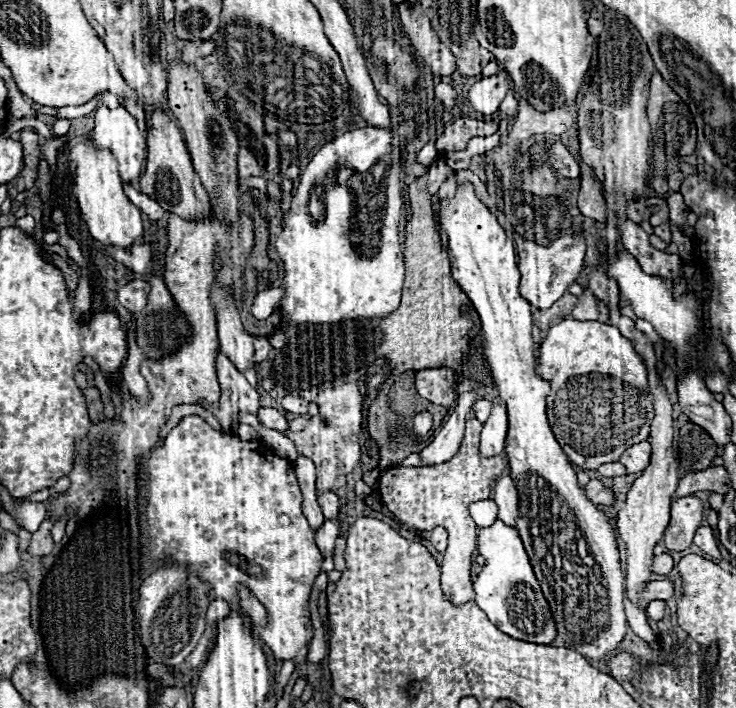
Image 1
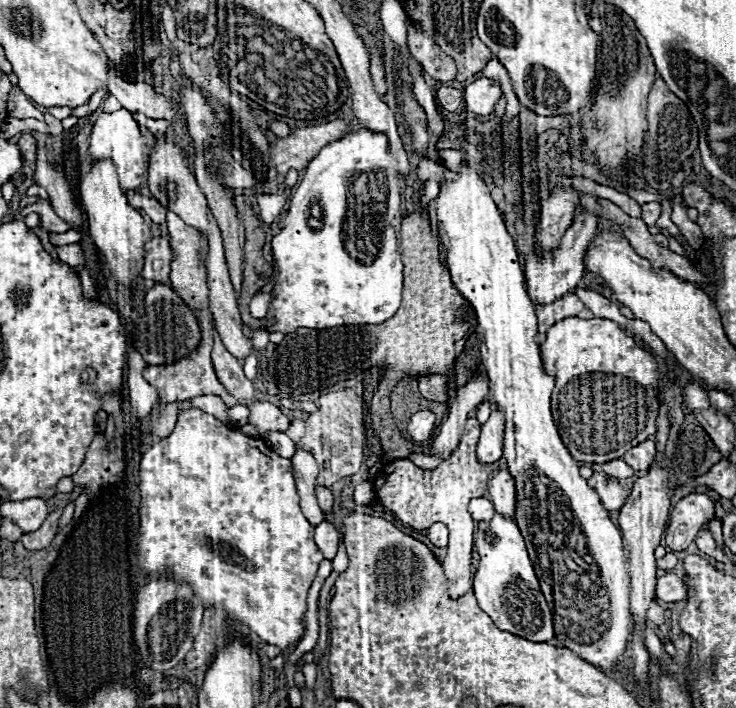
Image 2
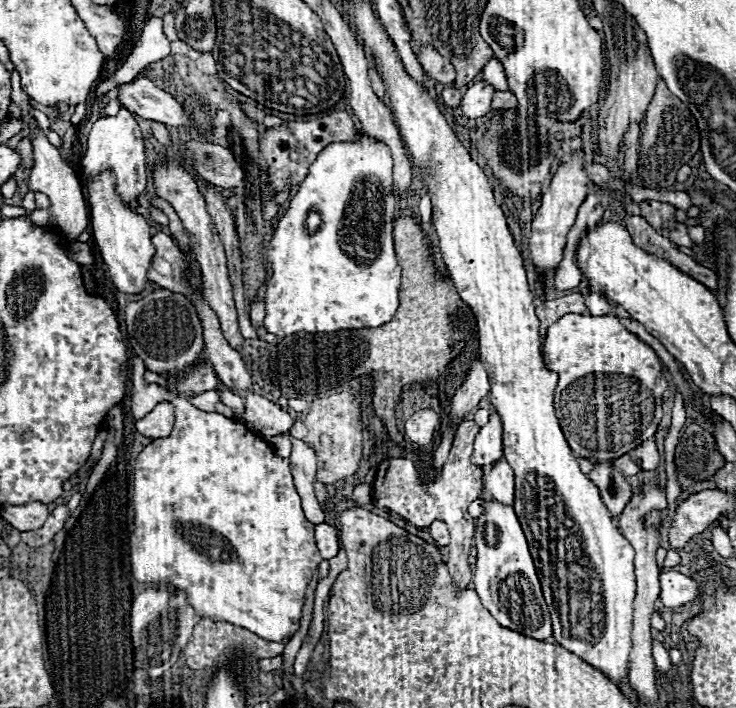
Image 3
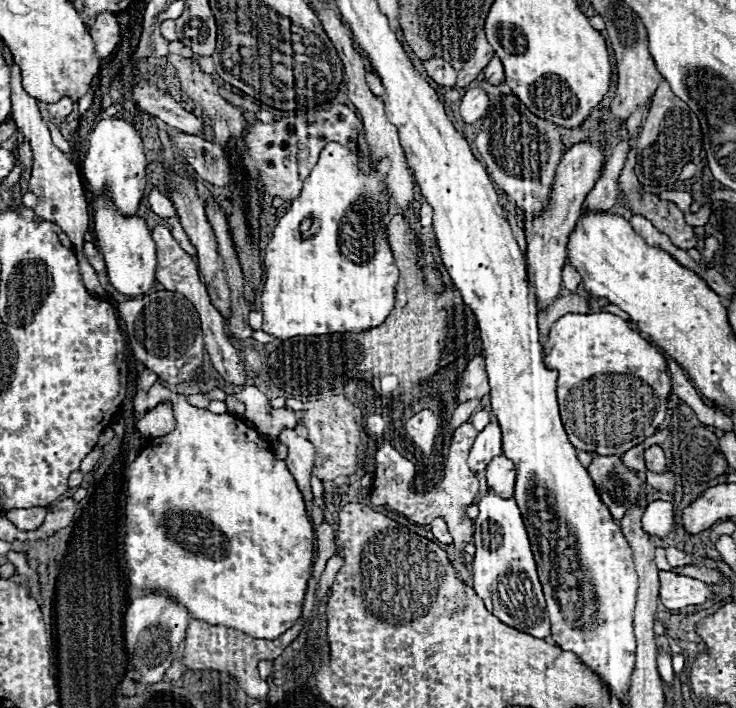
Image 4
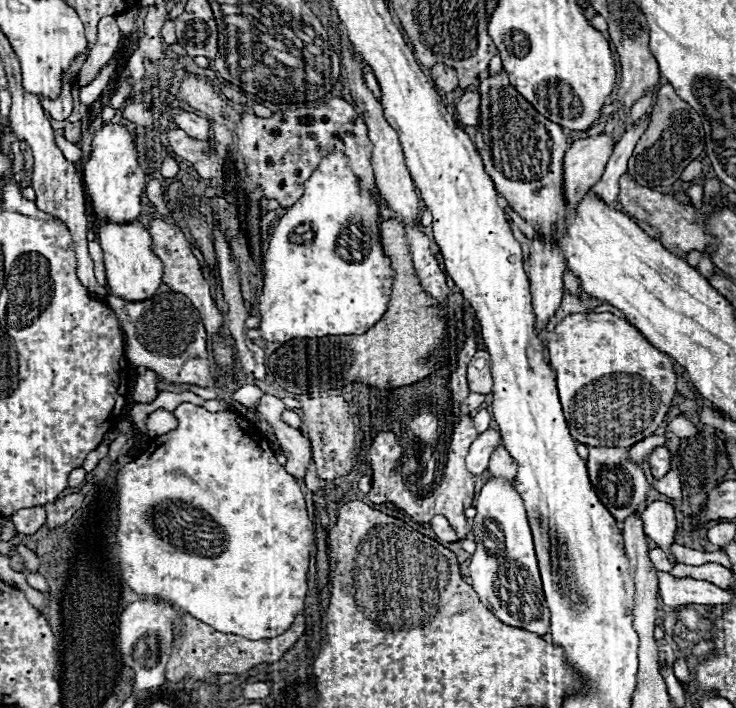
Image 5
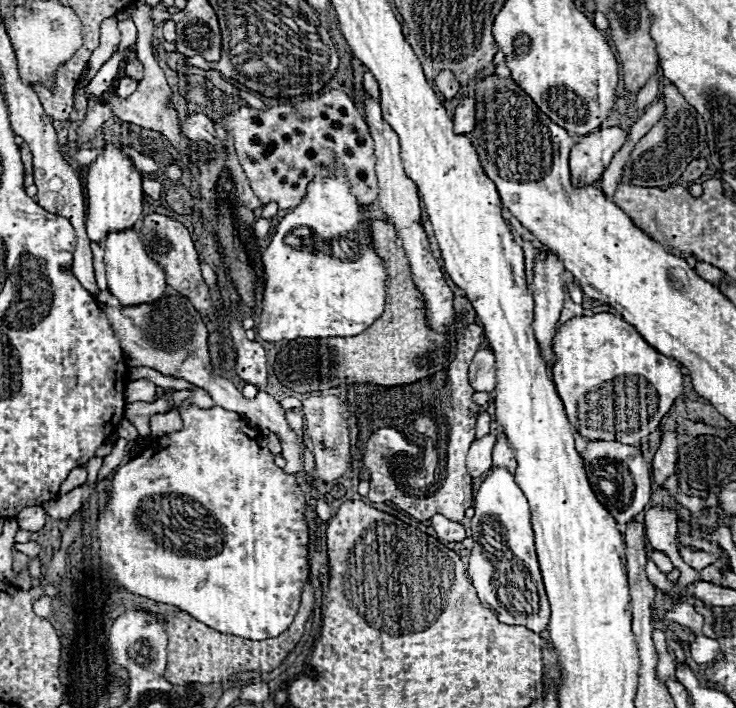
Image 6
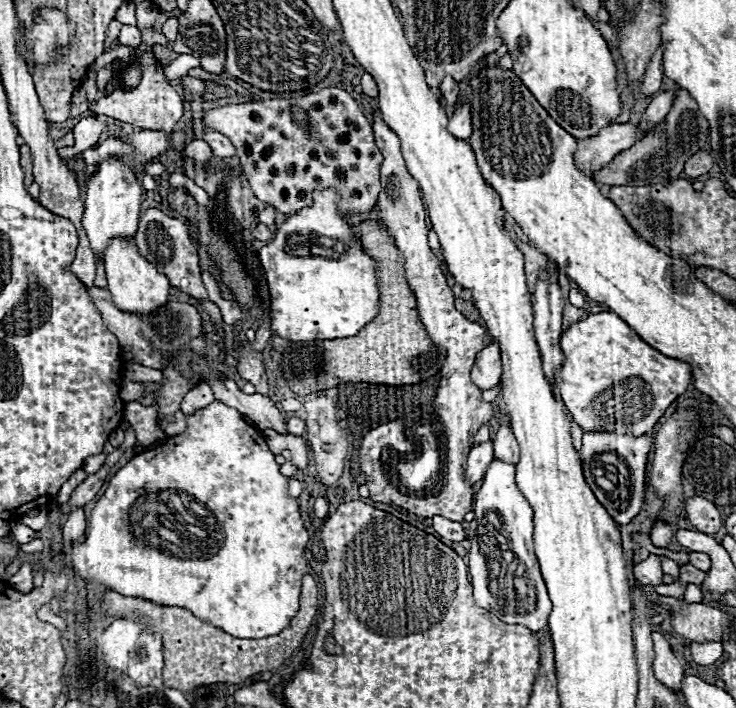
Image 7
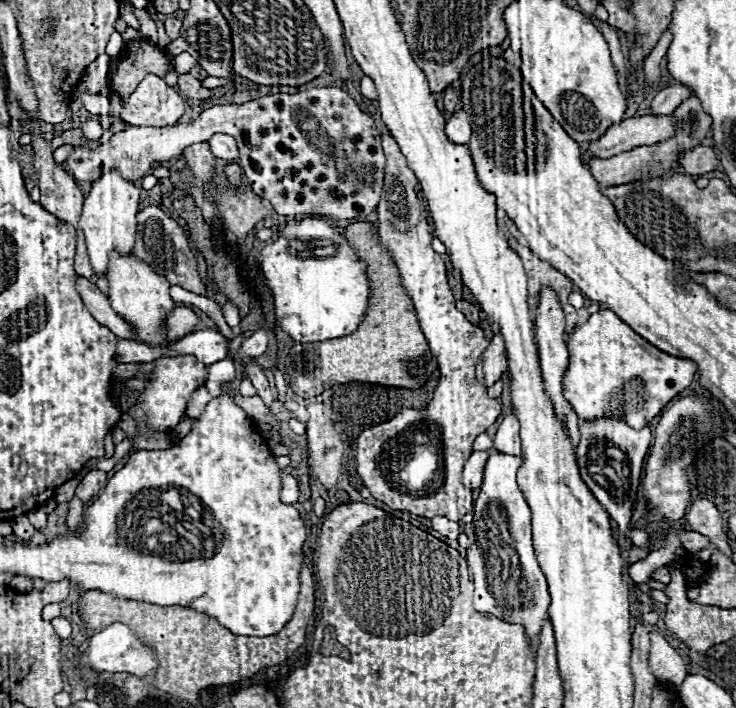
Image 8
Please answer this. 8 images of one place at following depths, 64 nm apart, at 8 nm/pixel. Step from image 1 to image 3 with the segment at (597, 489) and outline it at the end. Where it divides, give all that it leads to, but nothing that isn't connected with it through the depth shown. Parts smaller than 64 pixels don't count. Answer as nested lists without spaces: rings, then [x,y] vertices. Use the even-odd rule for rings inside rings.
[[[602,462],[602,464],[594,464],[594,470],[588,474],[588,478],[598,486],[600,494],[602,494],[602,502],[606,504],[606,508],[612,514],[622,514],[624,506],[628,504],[630,496],[632,496],[632,488],[628,484],[628,480],[624,476],[620,476],[610,462]]]

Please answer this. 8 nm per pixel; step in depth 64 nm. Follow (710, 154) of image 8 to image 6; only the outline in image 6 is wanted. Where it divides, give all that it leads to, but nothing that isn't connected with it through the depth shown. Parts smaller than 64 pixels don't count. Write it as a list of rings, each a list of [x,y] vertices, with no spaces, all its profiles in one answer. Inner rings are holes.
[[[698,158],[698,160],[692,160],[686,168],[686,172],[682,174],[682,180],[684,182],[694,182],[696,178],[700,178],[704,174],[704,170],[708,168],[708,162],[704,158]]]

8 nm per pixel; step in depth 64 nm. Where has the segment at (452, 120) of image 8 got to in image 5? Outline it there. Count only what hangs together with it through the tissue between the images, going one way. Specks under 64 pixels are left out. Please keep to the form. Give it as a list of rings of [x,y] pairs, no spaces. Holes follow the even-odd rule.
[[[466,92],[456,106],[460,124],[462,126],[476,126],[478,116],[480,116],[480,106],[482,106],[482,96],[478,92]]]

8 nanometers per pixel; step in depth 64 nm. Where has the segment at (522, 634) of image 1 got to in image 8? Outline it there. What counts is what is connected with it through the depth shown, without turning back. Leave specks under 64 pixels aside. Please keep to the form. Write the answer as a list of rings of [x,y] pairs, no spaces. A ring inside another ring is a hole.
[[[494,450],[490,452],[480,494],[474,502],[474,538],[466,560],[476,586],[474,608],[478,612],[494,614],[500,620],[522,624],[528,636],[536,636],[548,616],[550,596],[546,578],[532,548],[532,512],[516,484],[520,464],[522,456],[506,456]]]

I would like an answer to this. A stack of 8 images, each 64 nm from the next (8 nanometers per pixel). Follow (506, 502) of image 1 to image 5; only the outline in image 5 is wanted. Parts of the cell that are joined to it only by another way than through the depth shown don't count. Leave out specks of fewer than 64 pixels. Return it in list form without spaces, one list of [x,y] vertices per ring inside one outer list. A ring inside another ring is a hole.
[[[498,446],[494,456],[490,458],[488,472],[490,472],[490,478],[504,478],[506,482],[514,482],[516,464],[514,464],[512,456],[502,446]]]

